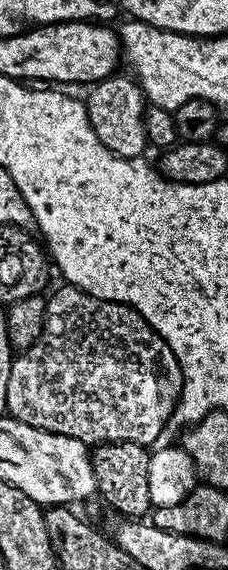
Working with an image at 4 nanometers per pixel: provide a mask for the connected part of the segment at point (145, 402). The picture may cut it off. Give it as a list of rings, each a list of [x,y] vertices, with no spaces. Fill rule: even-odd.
[[[61,285],[61,288],[52,296],[48,296],[45,304],[45,324],[41,330],[41,335],[35,340],[32,347],[27,352],[29,359],[29,411],[33,426],[59,433],[67,437],[75,437],[83,441],[86,445],[100,445],[102,443],[139,443],[142,445],[156,444],[157,438],[161,435],[161,430],[170,426],[173,411],[181,400],[181,386],[185,378],[181,372],[179,361],[175,353],[159,337],[149,322],[138,313],[138,311],[127,306],[125,303],[116,303],[115,301],[103,301],[99,297],[91,297],[86,291],[80,291],[77,287]]]

